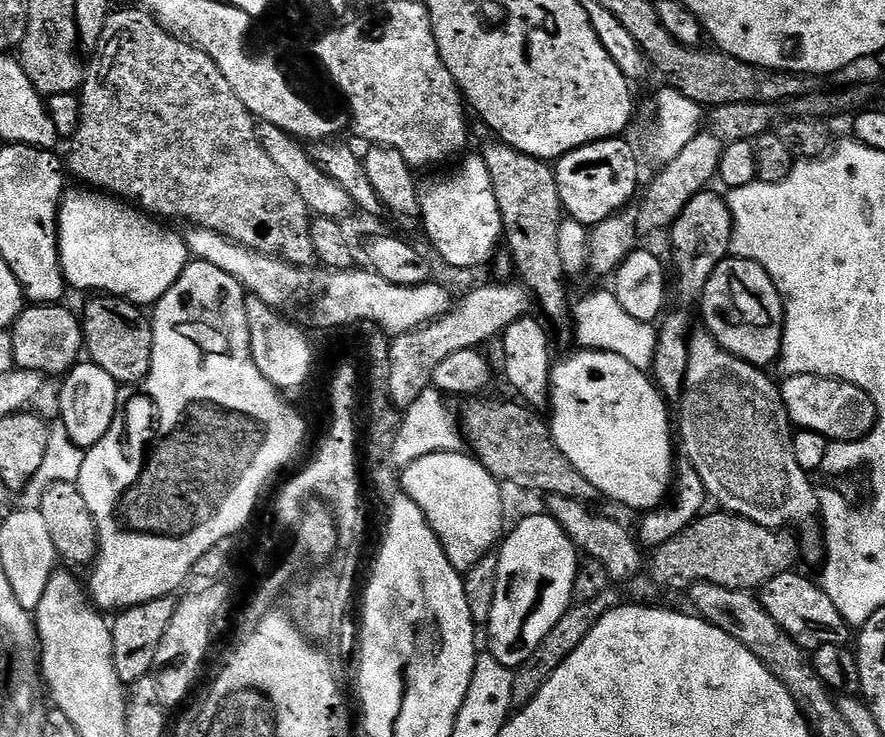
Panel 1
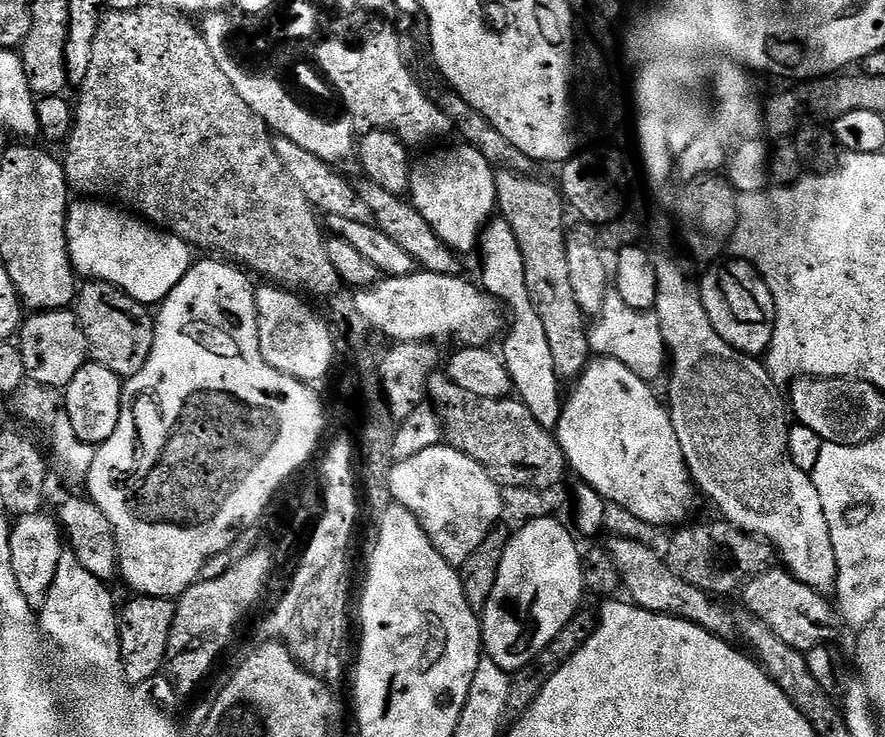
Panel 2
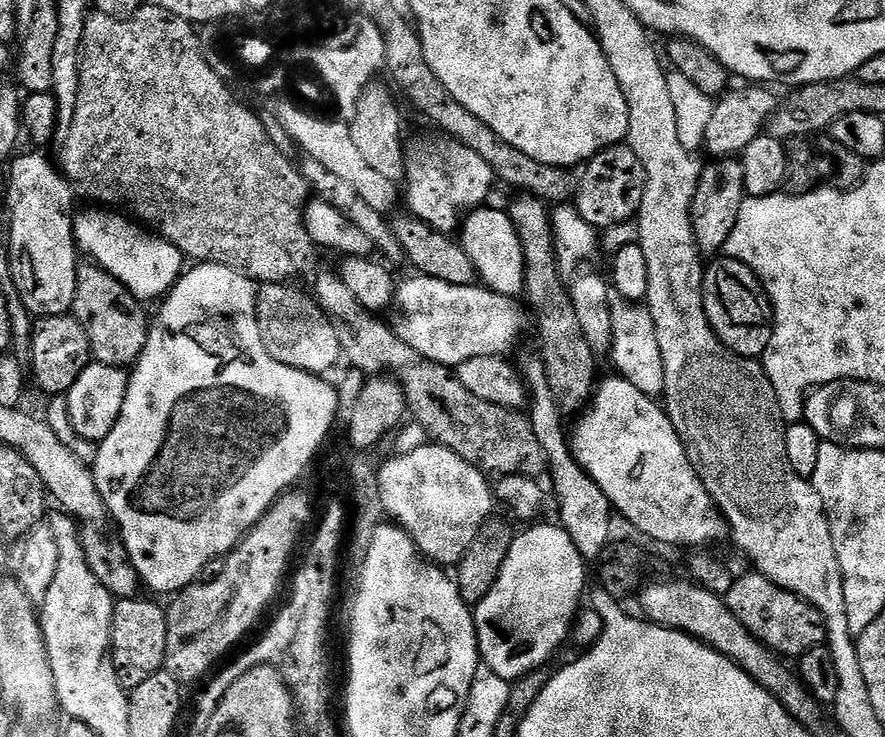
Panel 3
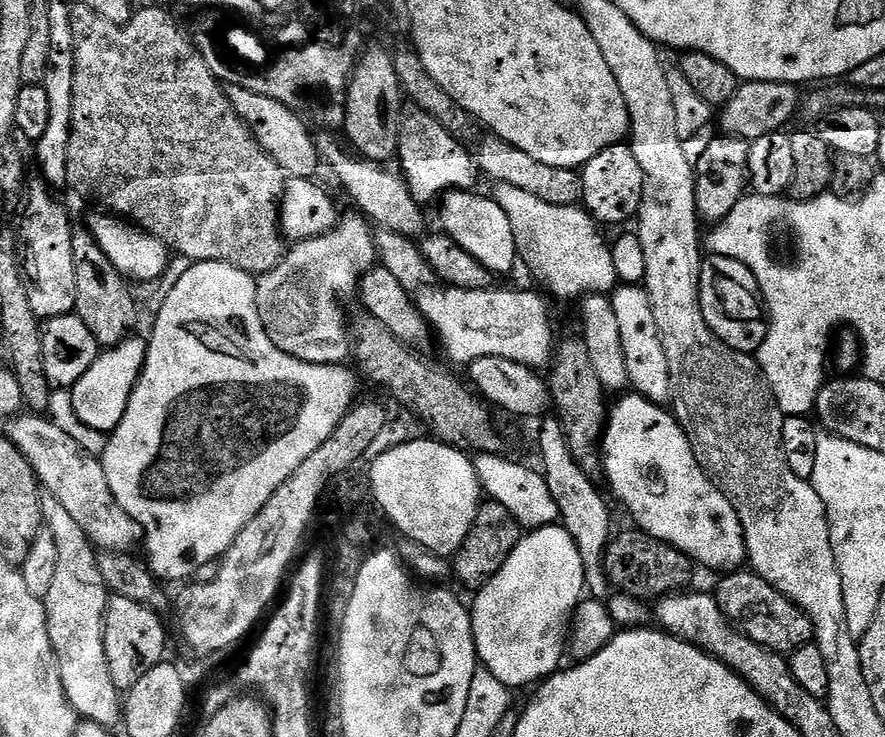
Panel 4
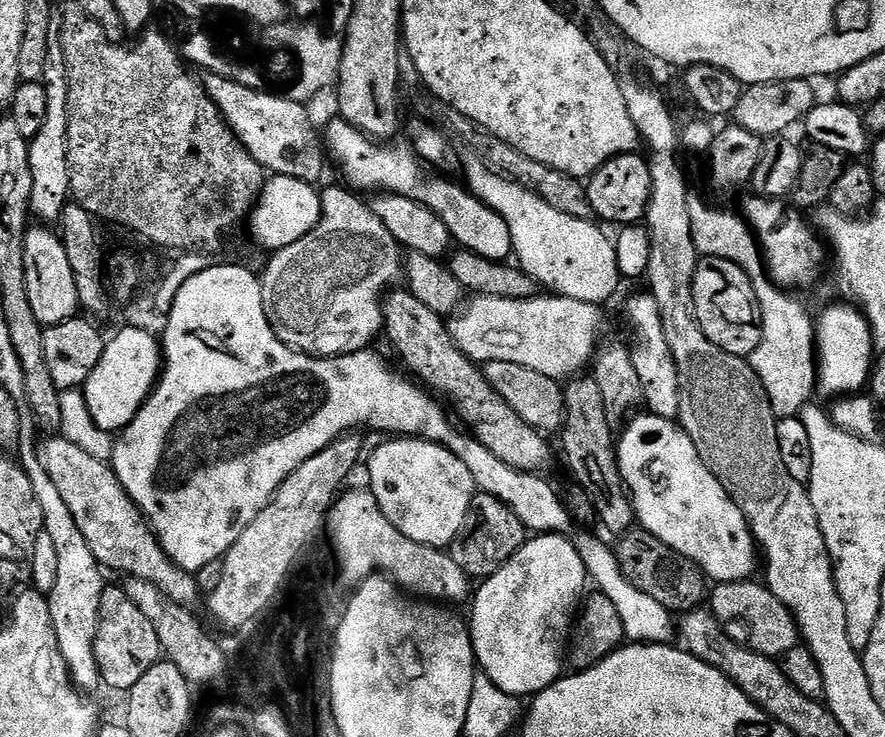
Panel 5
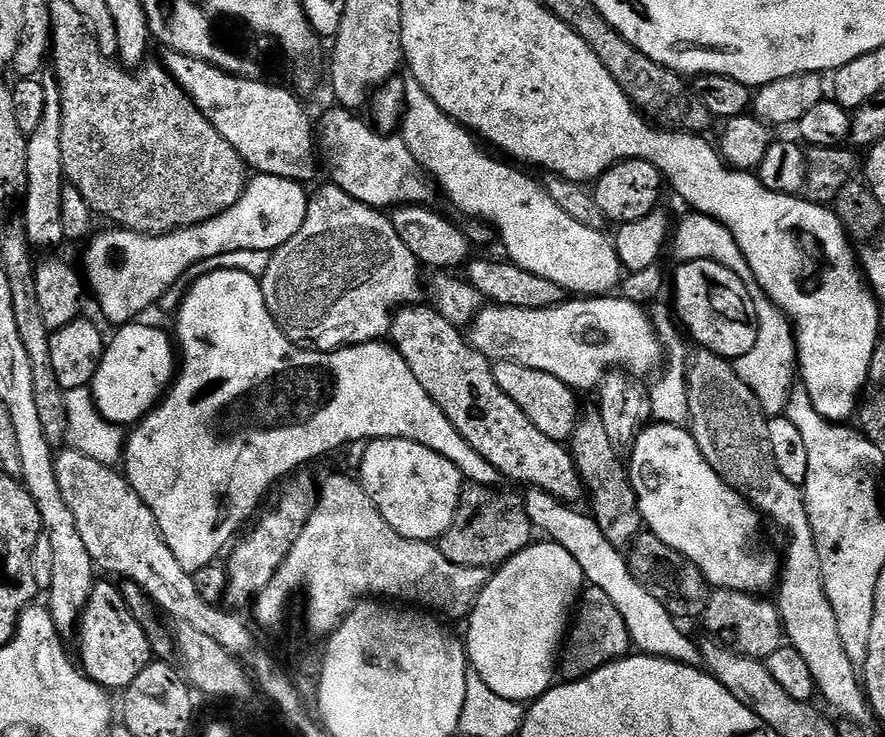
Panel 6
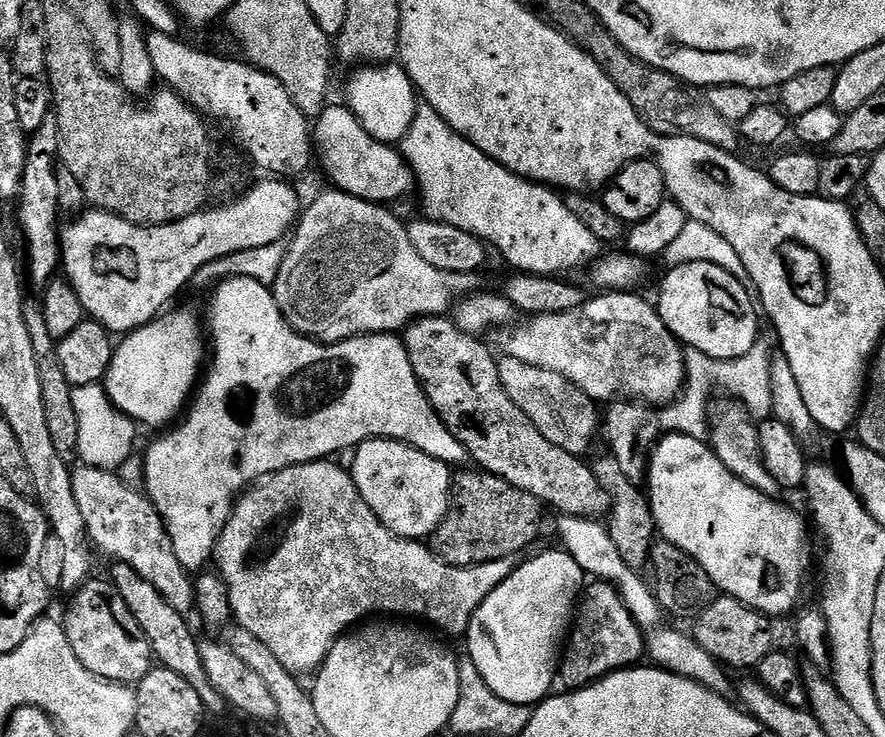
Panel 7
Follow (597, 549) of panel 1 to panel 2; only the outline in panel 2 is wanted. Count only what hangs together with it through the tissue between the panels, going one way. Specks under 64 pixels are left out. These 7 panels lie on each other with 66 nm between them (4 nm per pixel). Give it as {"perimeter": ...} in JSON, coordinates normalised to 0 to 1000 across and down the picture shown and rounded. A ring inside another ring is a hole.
{"perimeter":[[[696,727],[685,738],[688,757],[697,771],[704,796],[714,807],[713,818],[720,825],[729,825],[744,830],[747,836],[764,836],[781,847],[788,847],[808,863],[826,870],[833,862],[828,832],[817,825],[810,810],[789,801],[789,795],[780,795],[769,782],[764,780],[754,764],[737,744],[731,744],[723,733],[708,733],[705,727]]]}

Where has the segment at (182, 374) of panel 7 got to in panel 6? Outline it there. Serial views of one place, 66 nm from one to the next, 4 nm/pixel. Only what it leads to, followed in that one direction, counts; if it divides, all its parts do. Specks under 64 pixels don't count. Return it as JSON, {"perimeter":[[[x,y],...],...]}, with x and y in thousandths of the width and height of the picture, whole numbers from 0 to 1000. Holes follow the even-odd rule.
{"perimeter":[[[163,437],[130,446],[131,457],[121,463],[118,484],[102,522],[115,567],[127,575],[157,575],[181,547],[201,503],[201,478],[195,457],[181,445],[158,438]]]}

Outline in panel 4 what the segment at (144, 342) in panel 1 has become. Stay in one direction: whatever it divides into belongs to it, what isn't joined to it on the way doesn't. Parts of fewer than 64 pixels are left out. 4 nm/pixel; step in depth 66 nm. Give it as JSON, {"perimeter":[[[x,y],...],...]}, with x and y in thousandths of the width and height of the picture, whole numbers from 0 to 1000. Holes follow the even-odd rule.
{"perimeter":[[[87,308],[81,316],[81,338],[84,339],[84,399],[86,400],[85,427],[97,437],[102,453],[106,456],[114,474],[130,472],[131,468],[146,460],[149,444],[154,440],[154,407],[149,403],[146,381],[129,361],[120,345],[111,334],[98,308]]]}

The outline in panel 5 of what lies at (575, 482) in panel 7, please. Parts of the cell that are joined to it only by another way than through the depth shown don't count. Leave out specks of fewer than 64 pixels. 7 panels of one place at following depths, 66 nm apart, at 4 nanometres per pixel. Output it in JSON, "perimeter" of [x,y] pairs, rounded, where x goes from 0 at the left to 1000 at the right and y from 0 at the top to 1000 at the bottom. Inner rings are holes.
{"perimeter":[[[460,393],[447,395],[440,395],[432,408],[433,449],[436,456],[438,450],[438,461],[443,465],[444,475],[452,482],[453,491],[462,499],[460,503],[482,528],[489,526],[486,528],[489,533],[498,532],[511,547],[510,558],[515,558],[533,579],[532,590],[545,600],[545,605],[549,605],[554,616],[567,621],[567,627],[572,627],[572,632],[581,632],[581,638],[614,642],[614,635],[624,624],[624,608],[615,598],[618,596],[594,573],[590,573],[590,567],[585,567],[585,562],[581,562],[576,551],[572,551],[558,524],[549,518],[546,498],[522,480],[522,475],[518,475],[518,469],[511,463],[503,430],[486,421],[486,415],[472,410],[472,404],[468,404],[468,399]]]}

